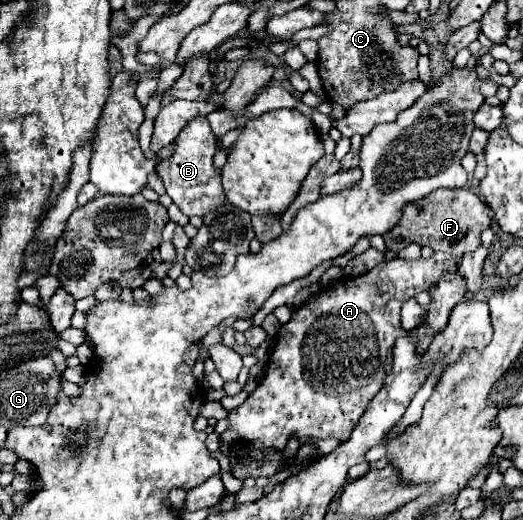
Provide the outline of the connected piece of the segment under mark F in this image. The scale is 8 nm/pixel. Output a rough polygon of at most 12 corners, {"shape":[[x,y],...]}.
{"shape":[[466,188],[404,206],[384,240],[460,258],[480,244],[490,208]]}

